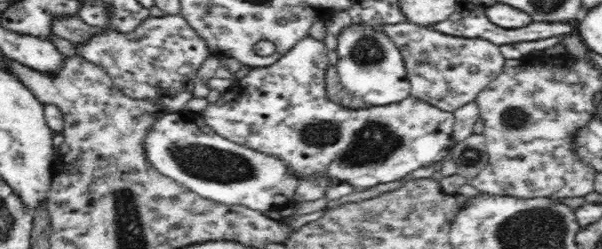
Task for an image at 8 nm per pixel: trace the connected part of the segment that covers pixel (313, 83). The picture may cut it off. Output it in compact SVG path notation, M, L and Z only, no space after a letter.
M310 36L301 39L299 43L295 45L286 55L283 55L277 62L272 63L269 67L254 67L247 73L245 77L238 80L239 83L229 88L227 91L221 94L220 98L216 102L210 102L206 108L202 111L204 122L211 127L211 129L222 135L225 139L238 143L239 145L249 147L249 149L257 150L266 155L277 157L280 161L283 161L291 170L293 174L300 178L314 178L315 176L327 176L329 180L333 181L337 179L353 186L353 191L365 191L369 187L379 185L379 183L391 183L391 181L399 181L419 169L419 167L438 166L443 159L450 155L453 143L452 133L454 127L454 115L453 112L443 111L438 107L431 105L423 101L422 99L409 96L401 101L386 106L373 106L368 105L365 108L352 109L343 108L340 105L334 104L326 94L326 71L329 67L329 57L327 54L329 50L324 45L324 42L313 39Z

